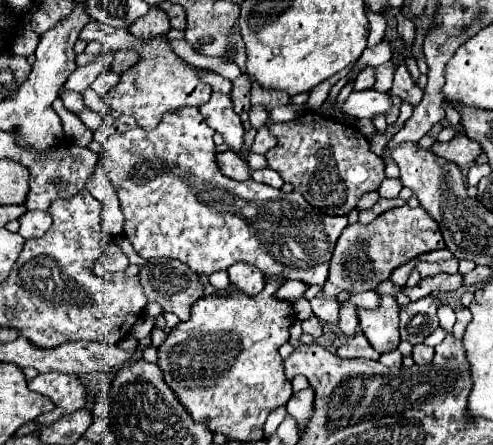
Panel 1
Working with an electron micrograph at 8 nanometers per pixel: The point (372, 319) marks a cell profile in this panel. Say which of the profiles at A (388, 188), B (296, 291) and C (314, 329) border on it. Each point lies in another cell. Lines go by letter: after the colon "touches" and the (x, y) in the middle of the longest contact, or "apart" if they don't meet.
A: apart
B: apart
C: apart

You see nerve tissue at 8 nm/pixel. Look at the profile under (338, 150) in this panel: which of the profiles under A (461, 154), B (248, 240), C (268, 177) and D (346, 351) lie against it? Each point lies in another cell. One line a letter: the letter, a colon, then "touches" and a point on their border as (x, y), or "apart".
A: apart
B: touches (315, 207)
C: touches (277, 172)
D: apart

